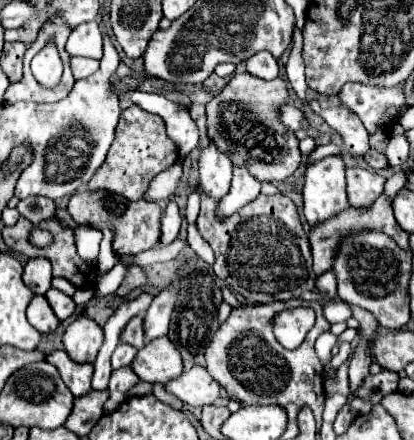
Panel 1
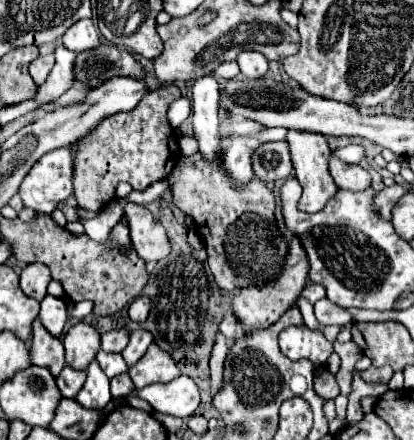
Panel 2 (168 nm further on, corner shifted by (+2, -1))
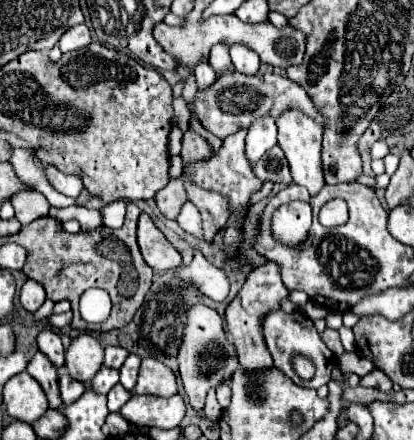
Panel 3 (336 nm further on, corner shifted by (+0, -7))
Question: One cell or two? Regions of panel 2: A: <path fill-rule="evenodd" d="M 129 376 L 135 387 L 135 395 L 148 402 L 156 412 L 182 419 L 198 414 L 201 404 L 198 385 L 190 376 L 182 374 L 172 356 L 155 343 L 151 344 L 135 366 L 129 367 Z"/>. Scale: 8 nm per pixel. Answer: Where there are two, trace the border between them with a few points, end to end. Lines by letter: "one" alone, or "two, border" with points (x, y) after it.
A: two, border (182, 374), (169, 381), (151, 383), (135, 390)

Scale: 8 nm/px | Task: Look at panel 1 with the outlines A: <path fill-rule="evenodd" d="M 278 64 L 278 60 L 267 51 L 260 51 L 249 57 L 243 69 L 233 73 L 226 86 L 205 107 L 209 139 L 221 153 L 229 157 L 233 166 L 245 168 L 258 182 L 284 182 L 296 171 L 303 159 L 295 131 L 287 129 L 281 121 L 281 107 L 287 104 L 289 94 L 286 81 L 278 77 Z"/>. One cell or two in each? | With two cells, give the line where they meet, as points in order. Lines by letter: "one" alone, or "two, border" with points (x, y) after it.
A: two, border (243, 69), (254, 76), (266, 80), (277, 77)

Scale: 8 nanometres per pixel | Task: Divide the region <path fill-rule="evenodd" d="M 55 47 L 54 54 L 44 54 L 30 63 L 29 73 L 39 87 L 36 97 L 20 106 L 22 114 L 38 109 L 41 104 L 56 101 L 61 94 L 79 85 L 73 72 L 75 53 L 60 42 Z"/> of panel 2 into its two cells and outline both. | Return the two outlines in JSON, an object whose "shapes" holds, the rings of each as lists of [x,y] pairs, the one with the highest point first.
{"shapes":[[[[57,42],[55,47],[55,64],[52,71],[44,84],[38,87],[36,97],[33,100],[24,101],[24,104],[20,106],[22,114],[38,109],[41,104],[56,101],[61,94],[79,85],[73,72],[75,53],[69,51],[60,42]]],[[[44,54],[44,56],[40,56],[40,58],[36,58],[30,63],[29,73],[32,75],[32,79],[36,85],[40,87],[40,85],[44,84],[54,64],[54,54]]]]}

